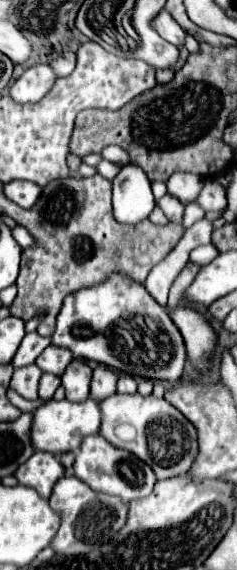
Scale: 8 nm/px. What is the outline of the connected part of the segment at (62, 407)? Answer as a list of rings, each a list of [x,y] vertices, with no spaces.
[[[51,399],[33,413],[33,423],[31,423],[31,431],[29,431],[31,445],[35,451],[47,451],[53,455],[77,451],[83,437],[99,431],[99,423],[101,423],[101,413],[99,413],[97,401],[87,399],[83,403],[71,403],[67,399],[63,399],[63,401]]]

